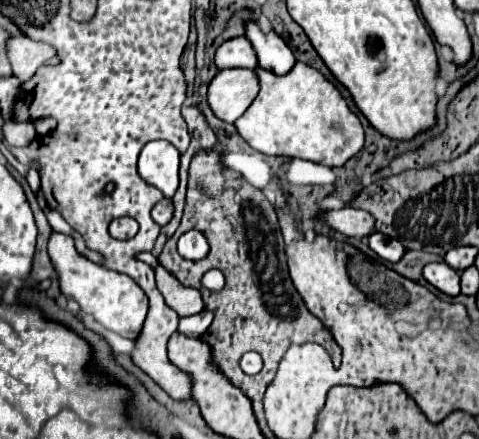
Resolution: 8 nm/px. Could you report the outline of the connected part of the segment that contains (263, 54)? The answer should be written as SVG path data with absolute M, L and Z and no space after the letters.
M244 21L244 35L246 39L252 43L256 55L258 55L258 65L274 71L278 75L284 75L292 69L292 65L296 63L290 47L284 43L284 39L276 33L264 33L258 25L258 21Z

